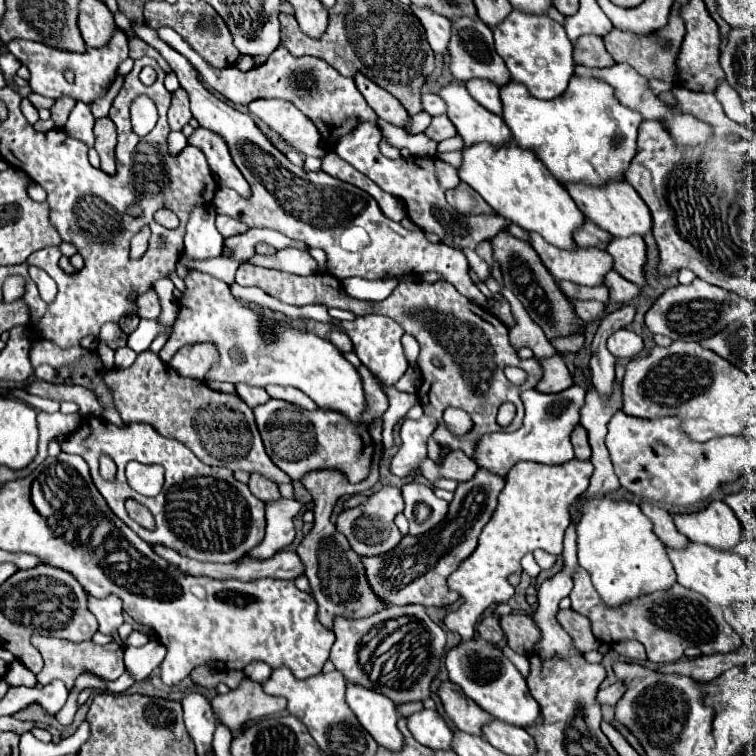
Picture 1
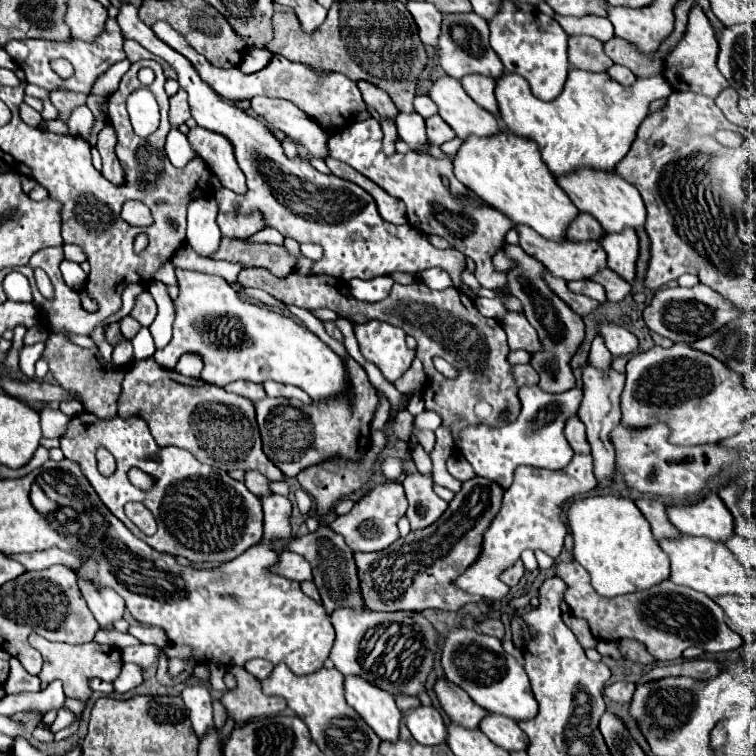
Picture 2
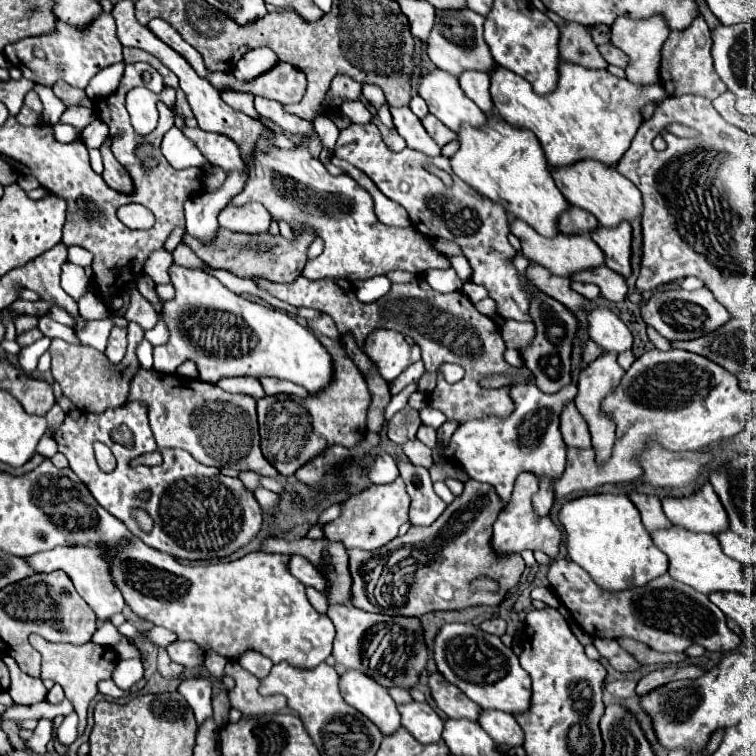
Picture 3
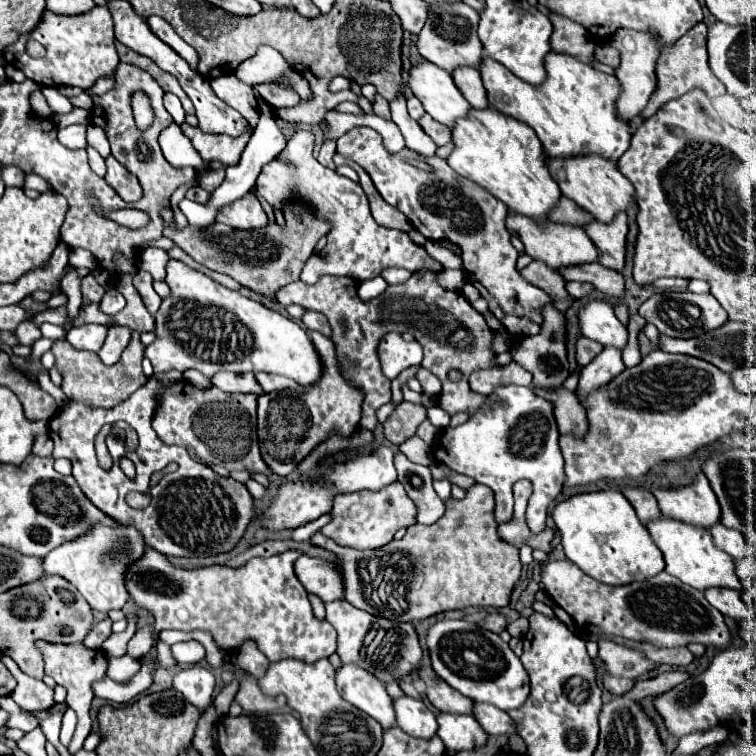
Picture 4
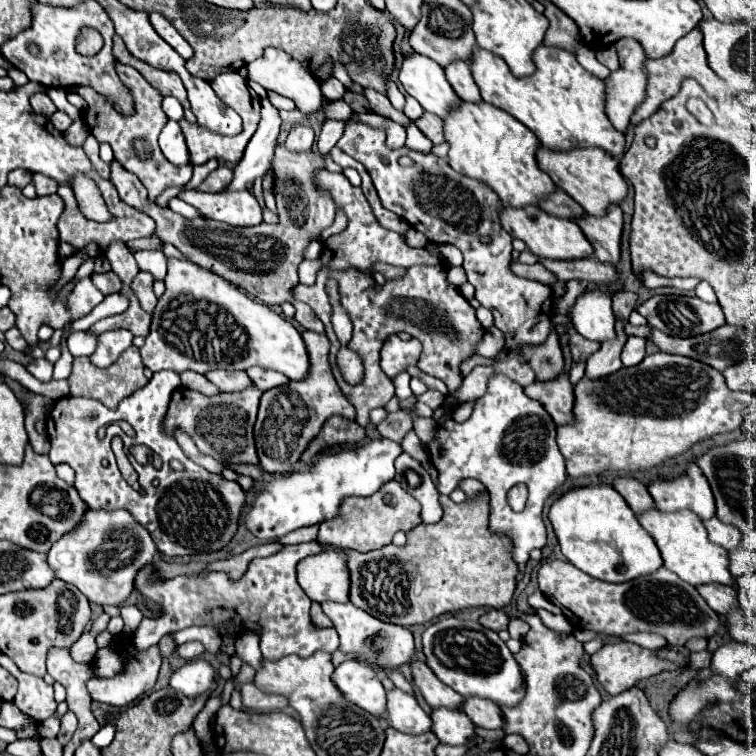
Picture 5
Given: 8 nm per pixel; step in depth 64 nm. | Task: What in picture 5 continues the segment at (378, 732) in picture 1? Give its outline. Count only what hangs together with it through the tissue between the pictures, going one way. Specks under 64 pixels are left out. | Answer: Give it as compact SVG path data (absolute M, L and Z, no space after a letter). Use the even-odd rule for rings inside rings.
M346 660L334 670L332 682L348 702L360 706L380 720L384 718L386 690L372 668L358 660Z

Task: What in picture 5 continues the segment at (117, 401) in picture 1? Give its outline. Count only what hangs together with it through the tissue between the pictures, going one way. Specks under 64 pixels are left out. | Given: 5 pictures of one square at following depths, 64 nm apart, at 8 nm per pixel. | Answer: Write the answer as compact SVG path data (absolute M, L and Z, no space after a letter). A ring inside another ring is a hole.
M180 386L170 396L170 406L164 416L164 434L174 436L176 430L186 432L202 454L212 456L224 466L234 466L234 464L260 466L258 464L260 460L256 456L254 432L252 432L260 396L262 392L258 392L258 388L254 386L246 388L244 392L216 394L216 396L204 396L200 392Z

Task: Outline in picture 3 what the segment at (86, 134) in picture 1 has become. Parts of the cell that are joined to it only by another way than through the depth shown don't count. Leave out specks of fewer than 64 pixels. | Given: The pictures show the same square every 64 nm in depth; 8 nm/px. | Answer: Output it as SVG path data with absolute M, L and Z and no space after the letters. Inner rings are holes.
M72 106L72 108L68 108L68 110L62 114L60 120L62 120L64 124L74 126L76 130L84 130L84 128L92 122L92 118L96 118L94 110L84 108L84 106Z

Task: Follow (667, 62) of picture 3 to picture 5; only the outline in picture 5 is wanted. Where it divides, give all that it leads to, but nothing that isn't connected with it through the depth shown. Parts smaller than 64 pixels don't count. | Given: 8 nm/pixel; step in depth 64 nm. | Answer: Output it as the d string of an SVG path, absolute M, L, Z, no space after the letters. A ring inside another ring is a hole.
M694 28L692 32L688 32L684 38L680 38L674 46L674 50L668 54L668 56L662 56L658 60L648 60L646 62L646 70L648 70L648 96L646 100L636 108L636 112L632 114L632 124L640 124L642 120L646 120L648 116L652 116L662 102L666 102L668 98L676 96L678 90L682 88L682 82L692 78L696 80L710 96L720 96L722 90L726 88L724 86L724 80L718 78L712 68L708 66L706 62L706 52L704 52L704 46L702 46L702 40L704 36L700 36L700 30Z

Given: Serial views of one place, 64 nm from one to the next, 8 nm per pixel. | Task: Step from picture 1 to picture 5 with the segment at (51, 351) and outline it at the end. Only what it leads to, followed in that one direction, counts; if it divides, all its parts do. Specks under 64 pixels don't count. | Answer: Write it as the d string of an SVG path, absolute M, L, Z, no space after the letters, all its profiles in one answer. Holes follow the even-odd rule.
M136 346L126 348L120 354L120 358L108 368L96 368L88 356L76 356L72 362L72 372L68 376L70 396L86 396L92 400L100 400L104 406L112 410L120 404L120 400L130 396L134 390L142 388L146 382L148 378L144 376L144 364L140 360L140 350Z

